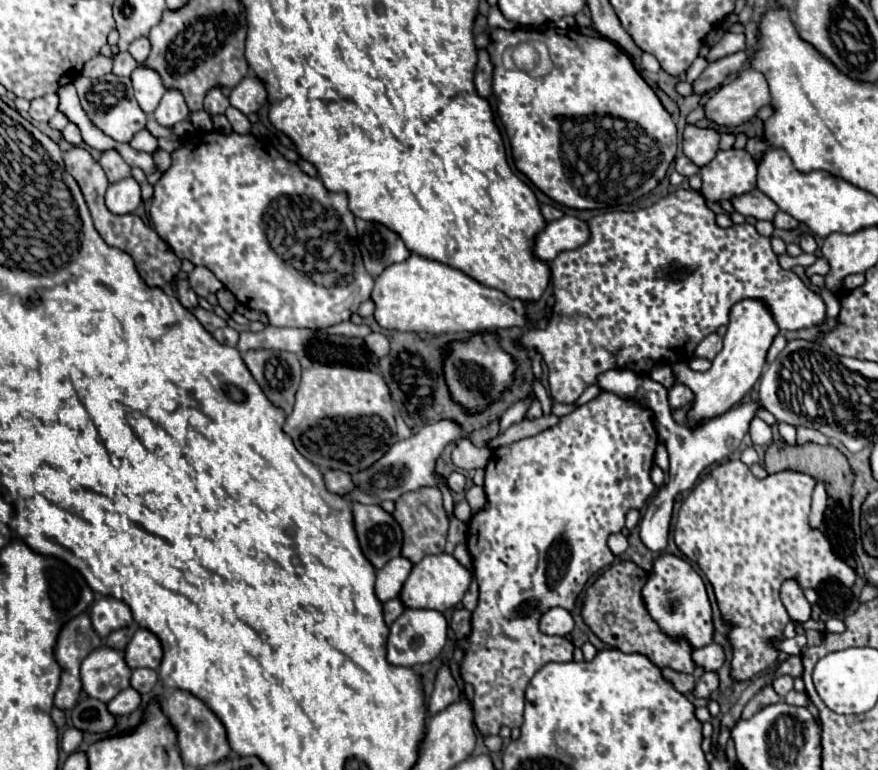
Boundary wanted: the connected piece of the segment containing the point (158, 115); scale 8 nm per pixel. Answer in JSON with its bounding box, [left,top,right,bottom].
[154,89,190,127]

